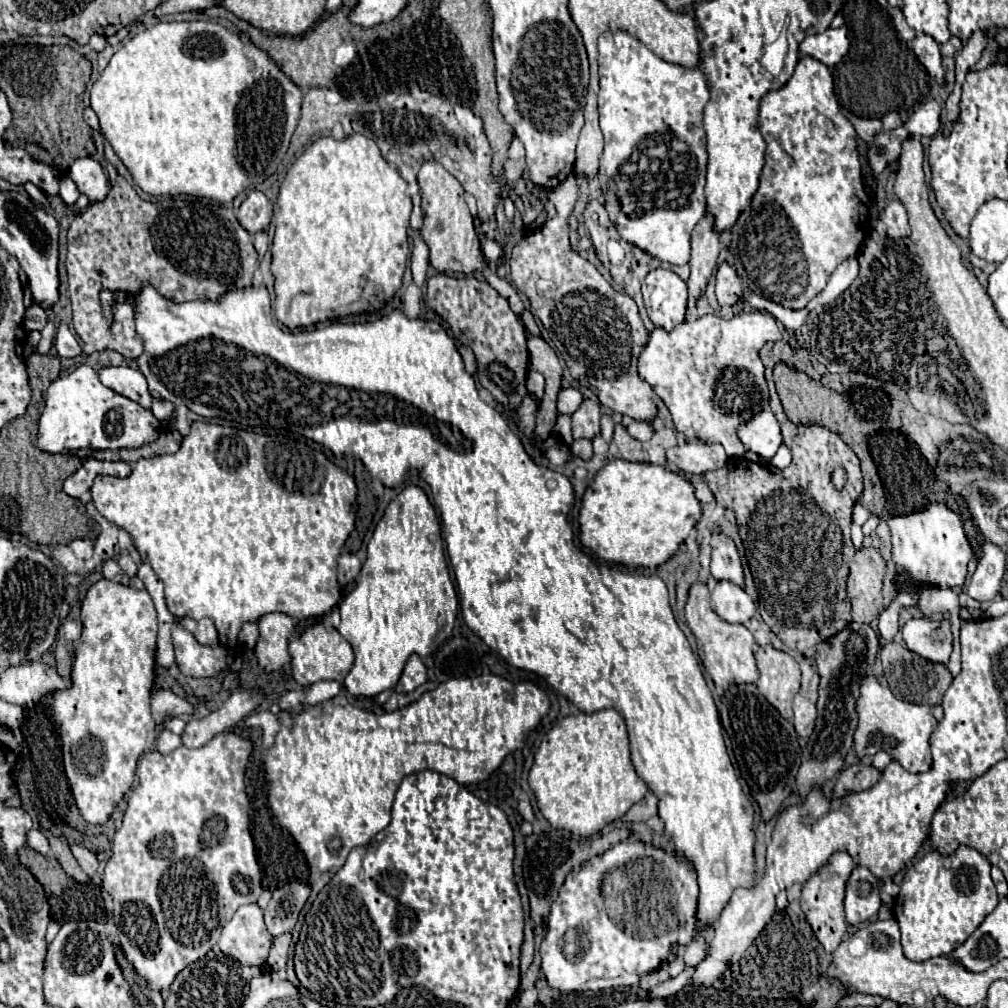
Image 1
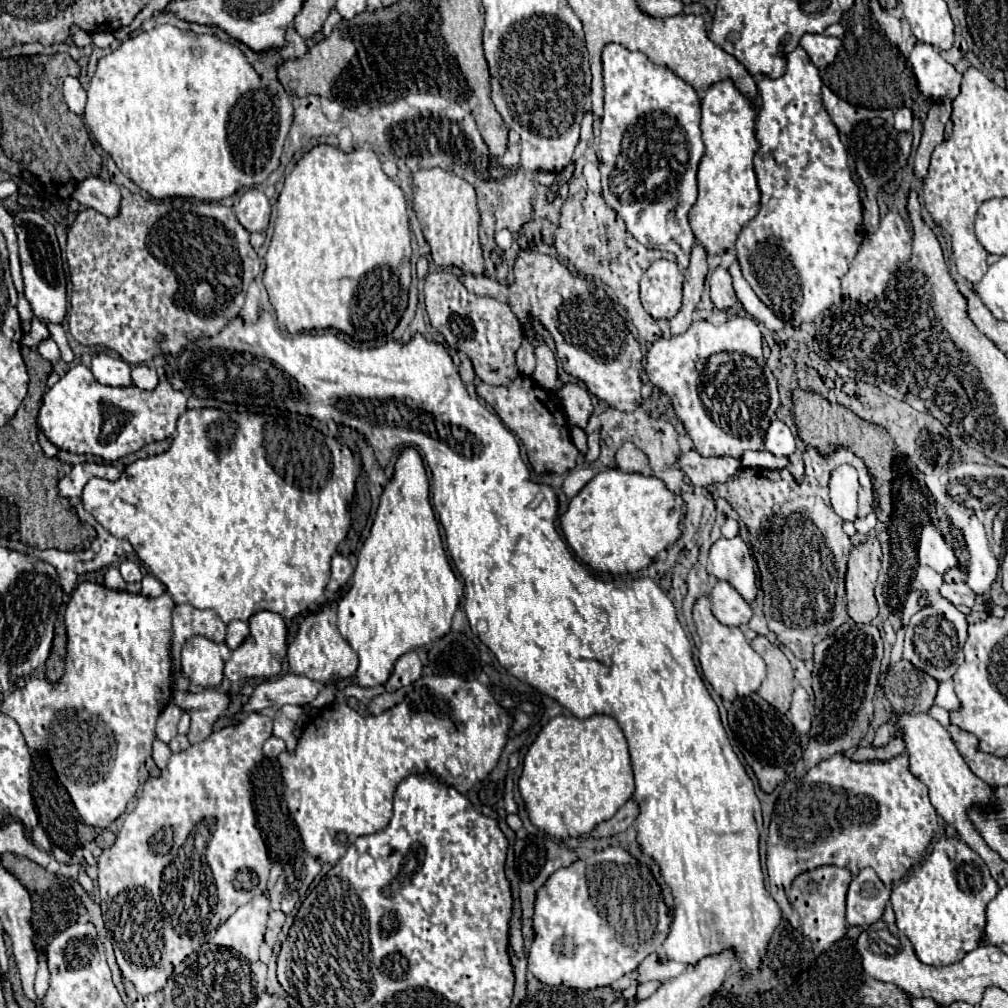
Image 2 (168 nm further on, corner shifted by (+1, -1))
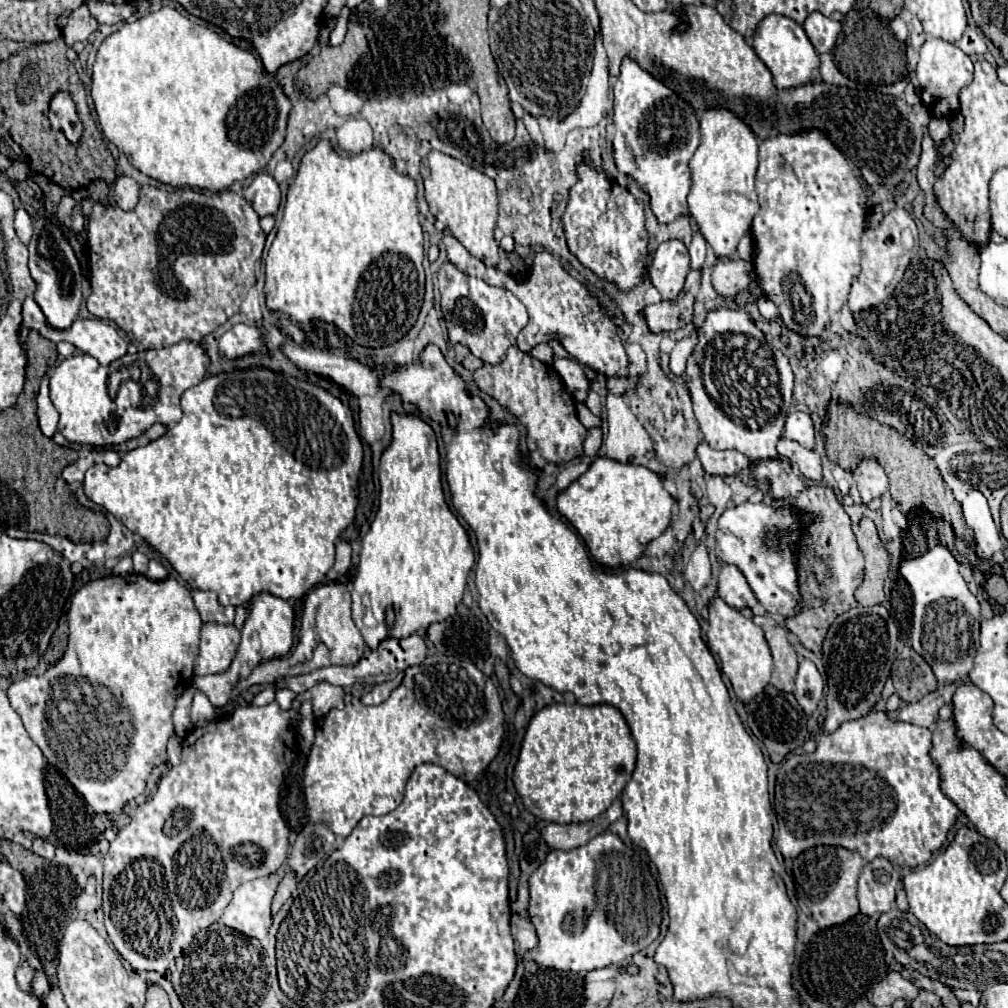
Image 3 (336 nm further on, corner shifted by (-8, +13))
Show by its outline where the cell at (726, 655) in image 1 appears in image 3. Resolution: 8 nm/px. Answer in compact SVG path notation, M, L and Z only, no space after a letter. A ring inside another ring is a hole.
M716 597L710 603L708 623L710 629L706 635L708 635L710 649L720 657L720 667L728 675L736 697L742 703L752 701L752 697L762 693L764 687L770 683L770 673L772 673L772 655L764 639L764 631L758 625L754 625L752 619L740 615L738 609L726 605L720 597Z

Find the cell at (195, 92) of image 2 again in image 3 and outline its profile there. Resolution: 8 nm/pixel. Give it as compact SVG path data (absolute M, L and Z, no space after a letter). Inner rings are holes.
M162 7L156 13L148 13L146 17L140 17L132 23L126 23L124 27L120 27L116 33L108 35L98 53L96 53L96 61L92 67L92 99L94 99L94 107L98 113L98 121L102 127L104 137L114 143L126 157L128 161L142 171L144 175L160 181L160 183L168 183L172 187L198 187L198 189L206 189L206 191L224 191L228 189L234 181L242 181L248 175L262 171L272 153L282 145L284 141L284 131L286 131L286 119L290 113L290 101L284 95L284 91L278 87L278 81L274 79L274 75L266 73L262 69L262 65L256 61L256 57L228 41L224 41L220 35L216 35L210 27L206 25L196 25L192 21L188 21L186 17L182 17L180 12L174 11L172 7Z

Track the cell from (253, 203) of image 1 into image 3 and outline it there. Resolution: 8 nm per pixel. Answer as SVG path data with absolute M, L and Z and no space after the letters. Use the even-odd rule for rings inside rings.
M258 173L250 187L244 191L244 197L260 217L276 215L280 205L280 187L270 175Z

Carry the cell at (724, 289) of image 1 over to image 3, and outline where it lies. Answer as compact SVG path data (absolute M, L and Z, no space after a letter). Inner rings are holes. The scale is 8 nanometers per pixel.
M718 259L716 267L712 269L712 285L718 295L734 297L738 291L746 289L752 279L752 263L748 261L730 261Z

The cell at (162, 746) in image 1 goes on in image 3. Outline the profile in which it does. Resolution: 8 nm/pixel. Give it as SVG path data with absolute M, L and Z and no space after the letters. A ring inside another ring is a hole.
M258 593L252 601L252 607L250 607L250 613L248 613L248 619L244 623L244 627L241 629L240 647L238 647L238 653L232 661L232 665L224 671L224 673L218 673L214 675L214 679L210 679L210 675L204 675L204 677L194 677L192 685L178 697L178 703L174 709L174 727L176 727L176 735L178 737L184 737L186 733L191 731L194 727L190 720L190 703L192 703L192 697L194 697L194 691L204 691L208 695L208 699L212 701L214 707L222 707L230 701L230 695L232 695L232 689L238 681L242 681L244 677L248 677L252 673L252 669L262 663L262 661L270 661L270 659L276 659L276 657L284 657L288 655L290 647L292 647L292 641L294 641L294 613L292 613L292 607L288 605L288 601L280 599L280 597L274 597L270 593Z

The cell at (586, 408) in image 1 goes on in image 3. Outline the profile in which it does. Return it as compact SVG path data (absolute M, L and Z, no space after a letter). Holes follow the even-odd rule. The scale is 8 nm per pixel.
M554 357L552 359L552 367L558 371L558 375L564 381L564 387L568 389L568 393L574 397L574 401L582 403L586 401L588 389L590 389L590 381L582 369L582 365L570 357Z

